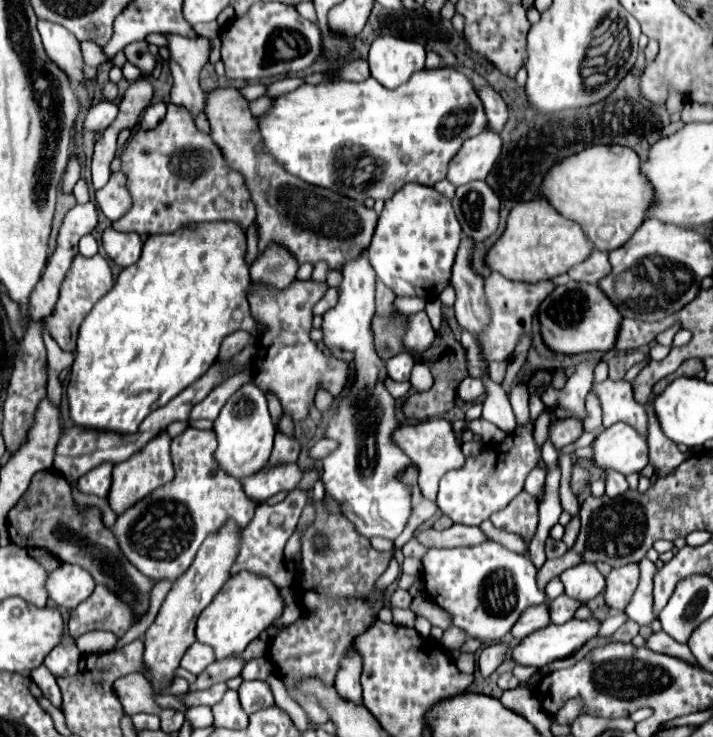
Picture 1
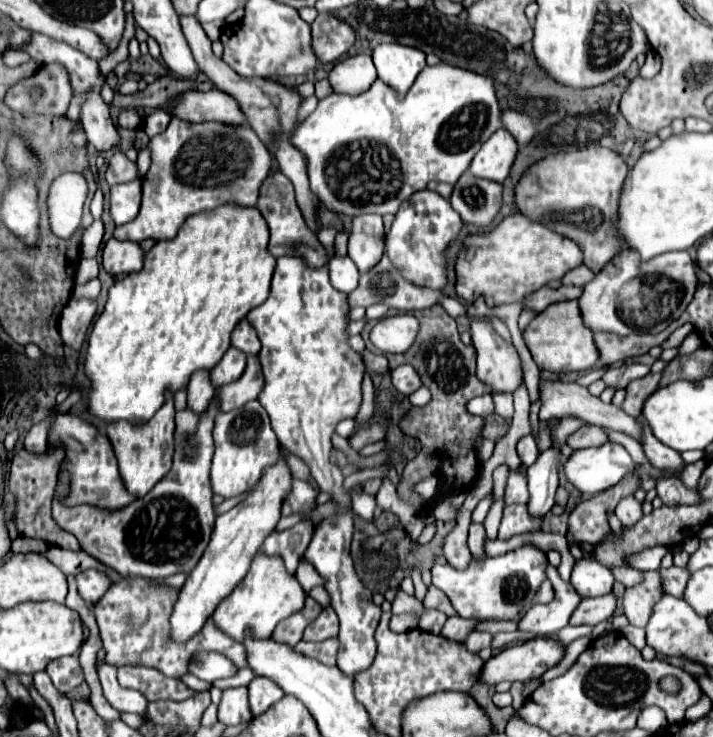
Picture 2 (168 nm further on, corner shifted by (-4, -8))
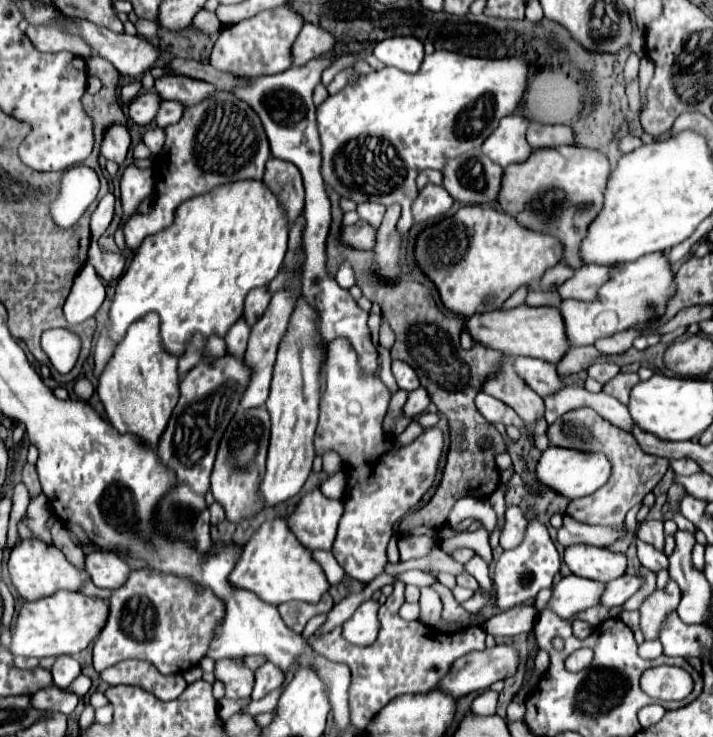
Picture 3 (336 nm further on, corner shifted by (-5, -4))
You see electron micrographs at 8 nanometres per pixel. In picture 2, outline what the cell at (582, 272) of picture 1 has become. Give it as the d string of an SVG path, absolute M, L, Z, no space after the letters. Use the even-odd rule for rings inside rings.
M578 265L562 277L562 285L580 285L580 287L584 287L588 281L592 281L592 277L594 277L594 273L586 265Z

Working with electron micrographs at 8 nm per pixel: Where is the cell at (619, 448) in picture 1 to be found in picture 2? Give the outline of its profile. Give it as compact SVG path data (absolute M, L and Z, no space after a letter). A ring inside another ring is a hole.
M620 443L576 449L564 463L568 483L572 483L584 495L606 491L630 471L636 471L636 465Z

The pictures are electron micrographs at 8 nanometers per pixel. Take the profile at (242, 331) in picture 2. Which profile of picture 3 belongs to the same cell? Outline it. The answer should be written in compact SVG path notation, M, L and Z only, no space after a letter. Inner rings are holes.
M267 287L263 289L257 289L257 291L251 291L245 299L245 309L243 309L243 319L247 321L249 327L253 327L259 317L265 313L265 309L269 307L269 301L271 301L271 295L267 291Z

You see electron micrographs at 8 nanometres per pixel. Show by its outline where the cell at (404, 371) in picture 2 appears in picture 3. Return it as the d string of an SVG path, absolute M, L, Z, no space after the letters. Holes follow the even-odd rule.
M393 361L391 369L393 369L393 375L395 375L395 381L397 381L399 389L405 389L405 391L415 391L415 389L419 389L419 379L417 379L415 371L413 371L407 363L403 363L403 361Z

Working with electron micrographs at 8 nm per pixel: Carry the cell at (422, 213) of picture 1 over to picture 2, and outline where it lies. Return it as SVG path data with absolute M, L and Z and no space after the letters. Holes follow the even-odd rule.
M430 189L416 191L416 195L404 201L400 211L396 213L392 229L386 235L386 253L392 259L392 263L400 267L404 279L416 285L442 289L446 285L444 249L456 237L460 227L462 227L462 219L452 209L448 199L444 199L442 195Z

